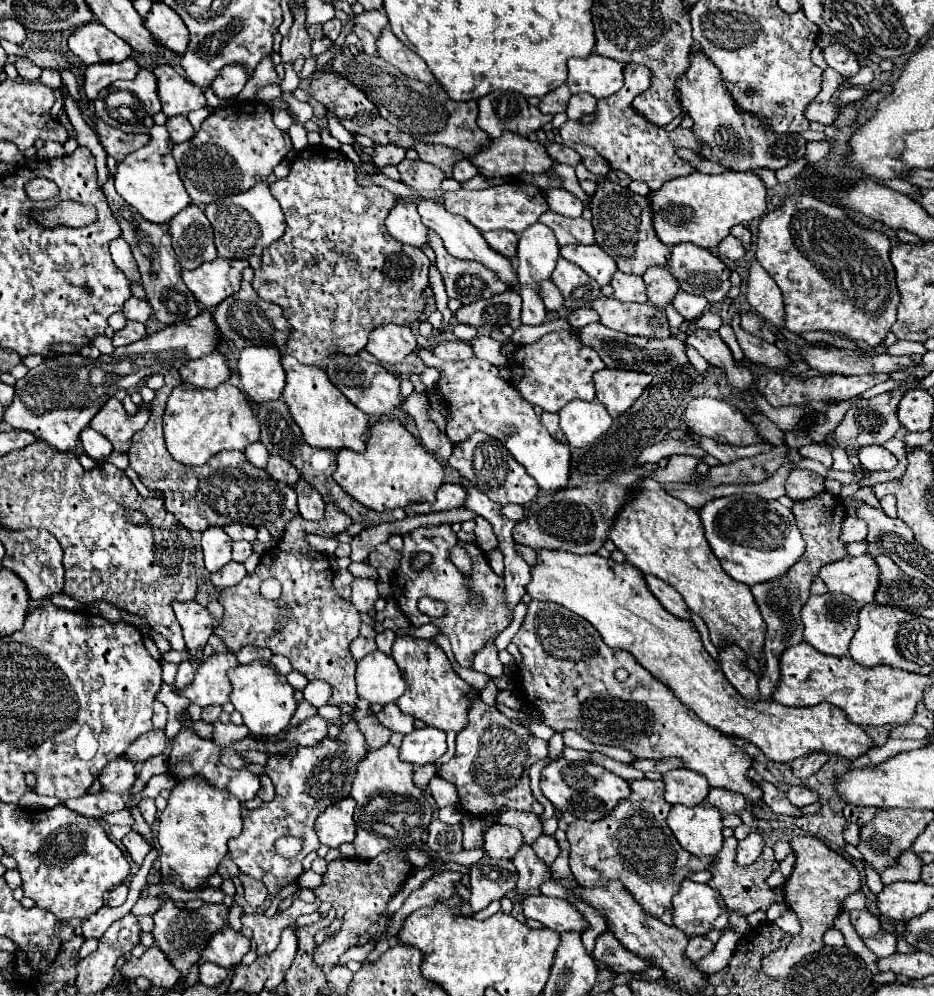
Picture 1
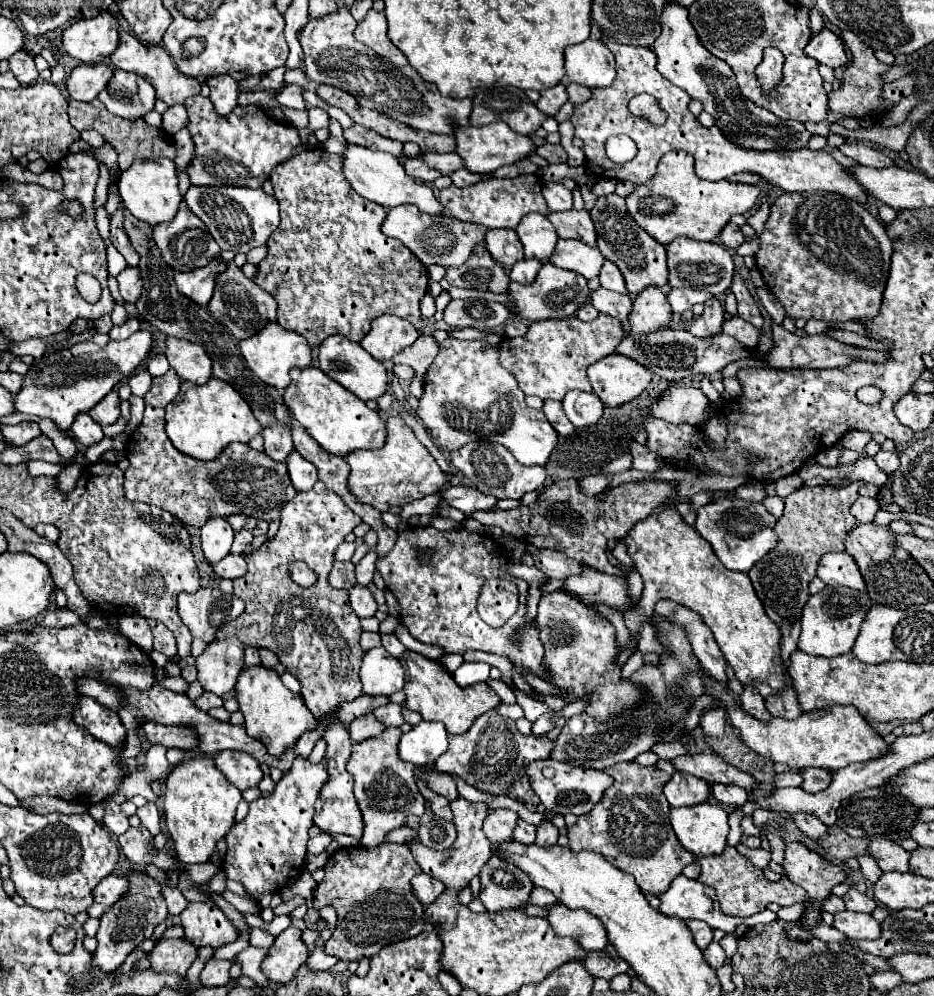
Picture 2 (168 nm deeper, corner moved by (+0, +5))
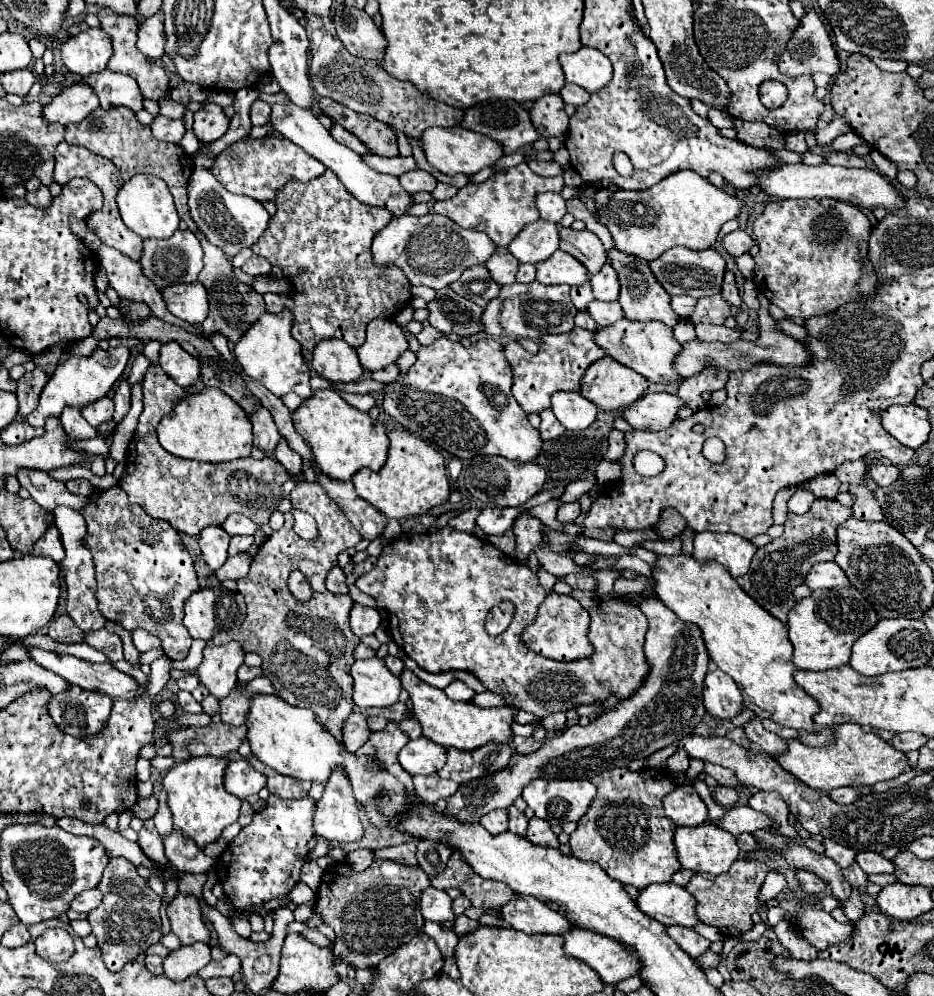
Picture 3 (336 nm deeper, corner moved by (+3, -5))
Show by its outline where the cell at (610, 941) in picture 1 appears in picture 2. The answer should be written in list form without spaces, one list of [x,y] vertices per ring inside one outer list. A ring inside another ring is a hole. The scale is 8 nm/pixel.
[[[611,948],[605,950],[605,954],[587,954],[585,960],[585,970],[593,976],[593,978],[605,978],[611,980],[617,974],[623,974],[629,970],[627,962],[623,958],[617,958]]]

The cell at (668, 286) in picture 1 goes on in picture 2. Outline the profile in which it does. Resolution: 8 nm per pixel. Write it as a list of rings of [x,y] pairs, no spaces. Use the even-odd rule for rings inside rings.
[[[649,286],[633,300],[633,308],[629,314],[629,336],[643,338],[647,334],[667,330],[671,322],[673,310],[667,302],[667,294],[663,290],[655,290]]]

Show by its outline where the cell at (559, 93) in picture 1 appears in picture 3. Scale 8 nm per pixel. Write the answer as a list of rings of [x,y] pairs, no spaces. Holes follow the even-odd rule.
[[[548,94],[536,100],[530,118],[542,136],[564,136],[568,130],[568,114],[564,112],[560,94]]]

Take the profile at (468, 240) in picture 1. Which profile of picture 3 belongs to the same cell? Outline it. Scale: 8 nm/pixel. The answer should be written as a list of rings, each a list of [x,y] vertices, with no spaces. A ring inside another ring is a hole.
[[[288,102],[288,104],[276,104],[272,106],[272,116],[270,116],[272,126],[288,140],[292,140],[294,144],[298,144],[302,150],[306,150],[310,156],[318,158],[326,168],[330,168],[340,182],[348,188],[348,192],[360,200],[362,204],[368,206],[380,206],[380,208],[388,208],[392,212],[392,216],[402,216],[408,212],[408,208],[414,206],[414,198],[412,194],[400,190],[400,192],[390,192],[390,188],[402,188],[396,176],[388,176],[388,174],[380,174],[374,168],[368,168],[368,164],[364,164],[364,158],[358,152],[352,152],[348,146],[336,142],[330,132],[318,122],[318,118],[314,116],[312,110],[304,112],[304,108],[296,108],[296,104]]]

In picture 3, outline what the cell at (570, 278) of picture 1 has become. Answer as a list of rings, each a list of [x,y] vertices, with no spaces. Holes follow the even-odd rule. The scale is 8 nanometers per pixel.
[[[540,282],[530,284],[508,284],[500,288],[500,294],[490,300],[482,314],[484,334],[508,336],[508,338],[542,338],[546,334],[562,334],[574,328],[574,316],[578,308],[572,304],[570,286],[544,286]]]

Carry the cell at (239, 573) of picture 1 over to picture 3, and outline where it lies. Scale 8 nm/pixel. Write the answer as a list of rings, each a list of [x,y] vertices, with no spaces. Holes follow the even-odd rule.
[[[238,554],[238,556],[228,558],[226,564],[216,570],[216,578],[220,582],[224,582],[224,580],[242,580],[248,574],[248,568],[250,568],[250,560],[246,556]]]

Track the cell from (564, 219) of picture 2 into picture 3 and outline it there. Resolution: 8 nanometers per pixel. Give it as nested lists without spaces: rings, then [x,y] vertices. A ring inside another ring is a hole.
[[[558,226],[558,234],[560,234],[560,250],[572,254],[576,260],[580,260],[586,270],[592,274],[596,274],[606,262],[606,250],[604,244],[600,242],[600,238],[590,232],[590,230],[572,230],[572,228],[564,228]]]

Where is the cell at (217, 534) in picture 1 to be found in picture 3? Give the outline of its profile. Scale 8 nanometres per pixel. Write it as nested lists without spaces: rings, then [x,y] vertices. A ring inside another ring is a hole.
[[[208,526],[204,528],[204,532],[200,532],[200,550],[204,562],[212,570],[218,570],[226,562],[228,542],[230,542],[230,534],[224,532],[220,526]]]

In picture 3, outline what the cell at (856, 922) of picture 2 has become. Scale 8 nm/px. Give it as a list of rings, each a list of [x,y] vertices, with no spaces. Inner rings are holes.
[[[806,904],[800,908],[798,928],[816,950],[826,950],[828,946],[848,942],[854,934],[852,922],[836,922],[828,912],[820,910],[818,904]]]

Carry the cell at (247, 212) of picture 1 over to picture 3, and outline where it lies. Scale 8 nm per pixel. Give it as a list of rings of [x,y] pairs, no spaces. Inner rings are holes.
[[[196,168],[190,176],[188,208],[194,224],[206,236],[206,240],[224,250],[224,254],[230,258],[234,258],[244,248],[252,248],[252,244],[256,244],[256,240],[264,234],[264,230],[270,224],[270,214],[258,200],[230,194],[206,168]]]

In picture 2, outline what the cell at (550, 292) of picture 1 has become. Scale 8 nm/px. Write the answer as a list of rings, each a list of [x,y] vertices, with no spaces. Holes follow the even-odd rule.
[[[523,258],[509,270],[509,278],[519,284],[531,284],[541,266],[543,266],[543,262],[539,262],[537,258]]]

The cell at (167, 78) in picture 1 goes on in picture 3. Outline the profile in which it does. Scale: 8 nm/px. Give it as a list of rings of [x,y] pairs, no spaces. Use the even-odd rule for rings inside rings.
[[[102,8],[98,12],[98,18],[102,22],[102,30],[112,38],[112,46],[114,46],[114,54],[108,62],[108,70],[132,76],[138,82],[144,98],[150,98],[150,100],[156,100],[156,102],[160,102],[164,98],[170,98],[172,86],[170,86],[170,74],[166,72],[166,68],[160,62],[152,62],[152,60],[144,58],[136,48],[136,30],[138,30],[136,20],[130,18],[130,16],[116,16],[108,8]]]

